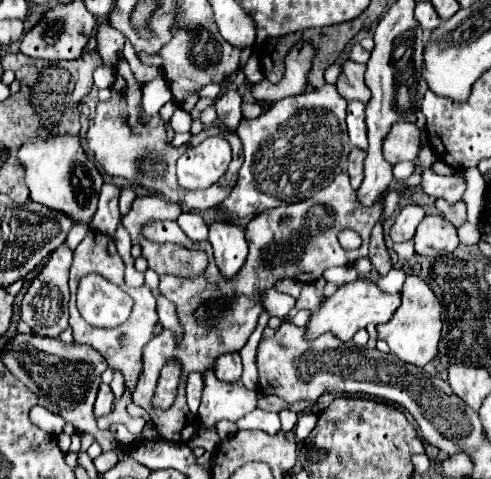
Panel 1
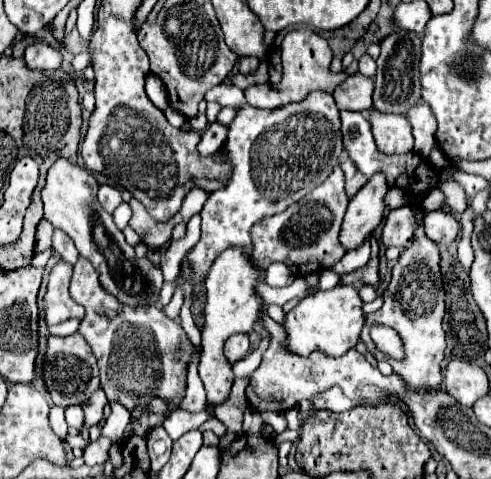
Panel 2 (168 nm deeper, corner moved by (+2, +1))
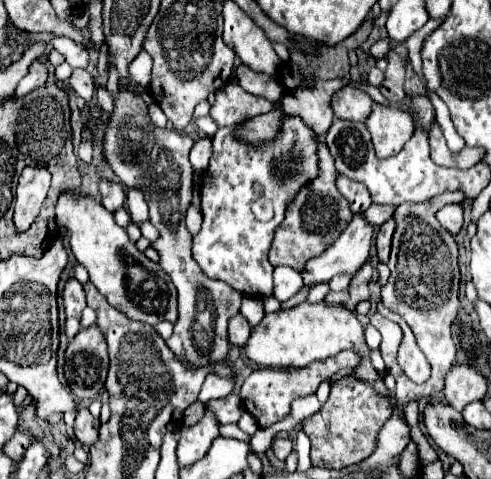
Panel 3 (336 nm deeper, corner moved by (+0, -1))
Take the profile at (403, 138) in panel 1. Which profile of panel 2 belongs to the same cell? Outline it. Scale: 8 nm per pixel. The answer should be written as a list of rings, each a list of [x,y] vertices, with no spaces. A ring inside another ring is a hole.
[[[370,108],[370,124],[374,142],[384,154],[404,154],[414,148],[412,126],[402,114],[380,114]]]

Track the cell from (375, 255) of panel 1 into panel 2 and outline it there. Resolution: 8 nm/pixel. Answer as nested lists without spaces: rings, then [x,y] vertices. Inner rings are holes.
[[[370,238],[370,248],[372,248],[372,254],[370,254],[370,260],[364,268],[360,268],[358,272],[354,272],[350,278],[348,278],[348,284],[358,284],[358,282],[364,282],[364,284],[372,284],[372,286],[378,286],[378,242],[374,238]]]

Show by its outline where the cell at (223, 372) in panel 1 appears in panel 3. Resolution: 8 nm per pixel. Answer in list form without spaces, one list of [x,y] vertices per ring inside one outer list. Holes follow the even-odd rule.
[[[242,314],[230,318],[230,326],[228,326],[228,342],[230,342],[232,346],[242,348],[242,346],[246,344],[246,340],[250,338],[250,332],[252,332],[252,328],[250,328],[250,324],[246,324],[246,318],[244,318]]]

